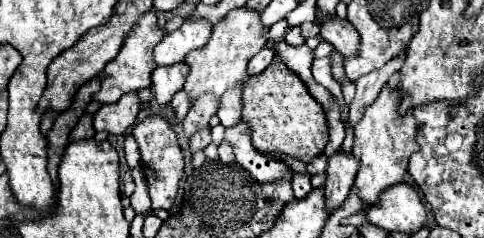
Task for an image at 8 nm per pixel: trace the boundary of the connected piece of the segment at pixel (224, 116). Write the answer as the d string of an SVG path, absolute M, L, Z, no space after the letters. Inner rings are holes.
M242 86L232 88L226 92L226 96L222 96L222 104L218 108L218 118L222 122L222 126L230 128L236 126L240 122L240 112L242 112Z

